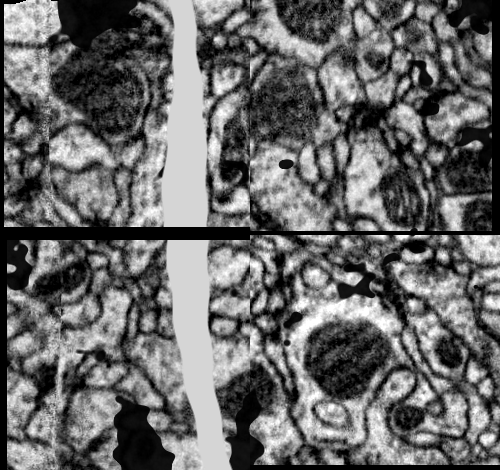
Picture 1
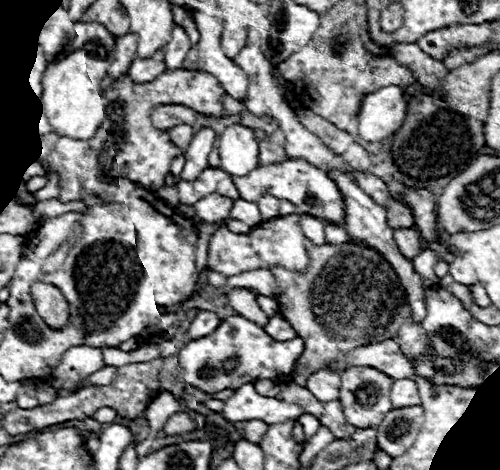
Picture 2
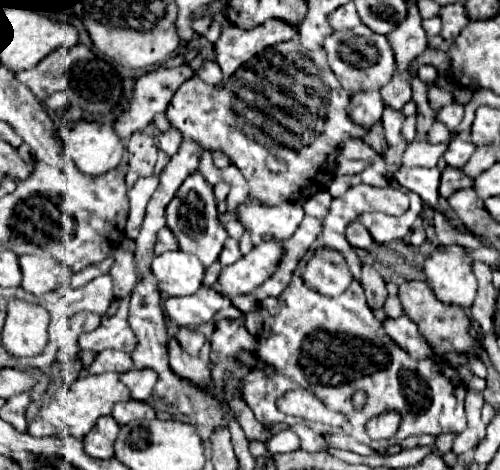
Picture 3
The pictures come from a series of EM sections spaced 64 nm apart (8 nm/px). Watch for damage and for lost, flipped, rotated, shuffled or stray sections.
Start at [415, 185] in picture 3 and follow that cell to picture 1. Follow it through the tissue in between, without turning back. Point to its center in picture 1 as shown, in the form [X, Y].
[400, 115]

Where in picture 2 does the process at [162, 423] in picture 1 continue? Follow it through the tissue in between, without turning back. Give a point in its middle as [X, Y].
[124, 53]

